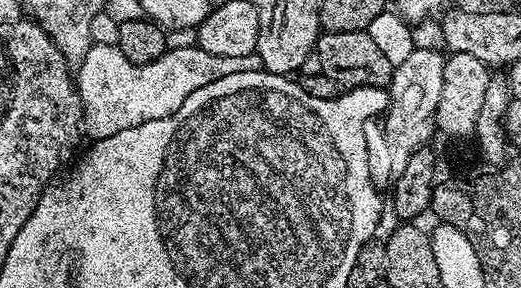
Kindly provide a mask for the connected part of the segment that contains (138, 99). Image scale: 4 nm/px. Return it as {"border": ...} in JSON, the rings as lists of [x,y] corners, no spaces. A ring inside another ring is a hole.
{"border":[[[94,44],[78,64],[77,90],[83,104],[83,131],[96,141],[114,136],[126,128],[137,127],[147,120],[172,115],[198,88],[235,72],[252,72],[261,69],[259,54],[250,56],[217,56],[206,52],[198,44],[171,47],[150,64],[136,65],[127,60],[119,46]]]}

